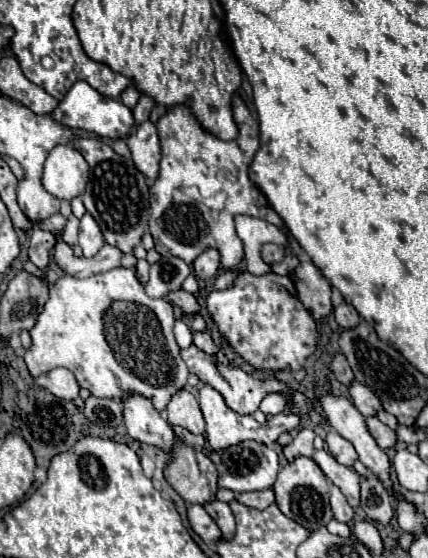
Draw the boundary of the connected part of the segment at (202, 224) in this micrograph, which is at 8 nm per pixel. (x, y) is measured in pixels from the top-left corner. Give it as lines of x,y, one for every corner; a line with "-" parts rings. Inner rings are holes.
239,93
233,95
231,109
233,121
239,129
239,135
231,141
221,141
213,133
203,129
203,125
195,119
189,107
183,105
171,107
169,113
157,121
163,157
159,163
159,177
155,179
149,197
149,229
153,233
155,249
159,251
159,255
175,255
187,265
191,265
207,247
215,247
221,253
221,265
225,269
235,269
243,259
243,241
235,233
235,215
259,217
285,231
281,217
273,211
259,187
255,187
255,183
249,179
249,165
259,149
259,125
251,117
-
197,175
211,175
211,187
215,187
213,175
229,175
229,191
227,187
219,185
225,193
213,195
223,201
217,201
209,207
185,195
183,187
197,185

